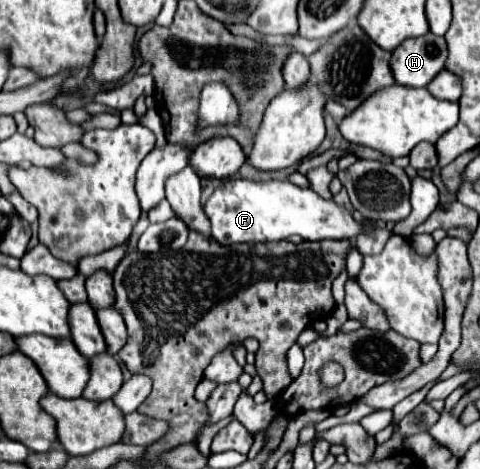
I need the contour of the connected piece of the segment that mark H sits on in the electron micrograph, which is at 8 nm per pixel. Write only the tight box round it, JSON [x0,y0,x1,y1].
[391,32,447,88]

